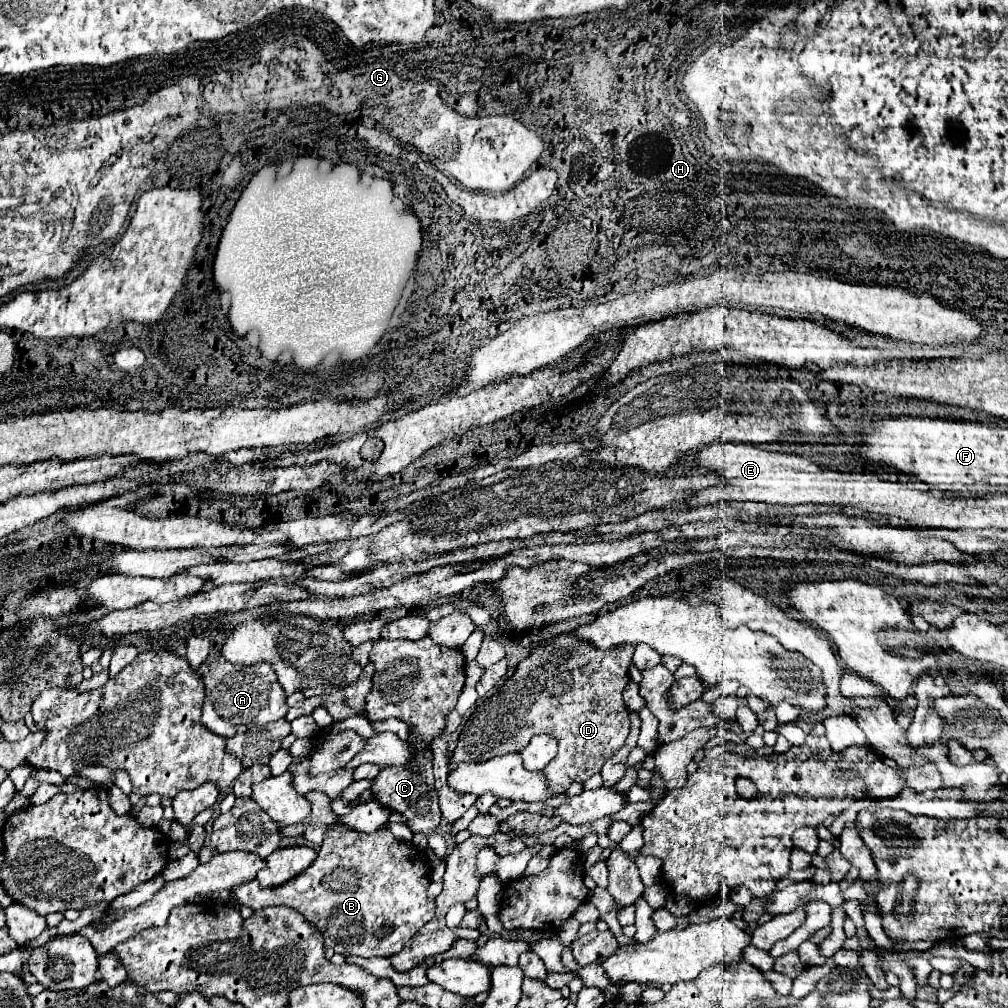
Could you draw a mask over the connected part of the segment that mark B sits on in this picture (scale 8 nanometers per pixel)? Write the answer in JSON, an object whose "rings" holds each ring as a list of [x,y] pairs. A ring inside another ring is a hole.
{"rings":[[[332,824],[324,834],[320,852],[310,868],[292,878],[288,884],[278,888],[260,888],[256,880],[250,884],[234,886],[230,892],[242,904],[252,910],[264,906],[284,904],[296,908],[304,918],[318,926],[326,938],[326,946],[338,954],[354,954],[362,958],[370,956],[394,956],[404,948],[404,944],[434,916],[434,902],[426,898],[426,886],[430,884],[430,860],[424,850],[398,842],[392,832],[382,826],[370,834],[348,828],[346,824]]]}

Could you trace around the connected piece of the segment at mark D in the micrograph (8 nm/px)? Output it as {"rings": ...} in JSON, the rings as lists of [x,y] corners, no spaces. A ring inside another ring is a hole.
{"rings":[[[564,632],[546,640],[530,656],[526,656],[514,670],[512,676],[484,702],[480,702],[470,718],[464,722],[458,736],[458,744],[452,752],[452,762],[486,762],[494,756],[508,752],[520,752],[526,742],[536,734],[550,734],[558,740],[560,750],[543,773],[550,792],[562,793],[572,782],[586,782],[592,774],[600,772],[602,764],[614,756],[630,734],[630,712],[622,698],[628,684],[628,666],[632,664],[634,646],[612,646],[608,650],[594,648],[590,642],[576,636],[576,632]]]}

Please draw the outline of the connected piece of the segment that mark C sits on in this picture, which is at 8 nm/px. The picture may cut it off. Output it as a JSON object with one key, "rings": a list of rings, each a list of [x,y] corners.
{"rings":[[[428,756],[418,760],[412,768],[390,768],[390,766],[384,766],[382,772],[374,780],[372,796],[386,810],[398,812],[404,818],[404,822],[408,824],[408,828],[412,830],[412,834],[428,836],[442,820],[440,808],[438,808],[438,794],[436,794],[436,788],[434,788],[432,764],[430,764]]]}

